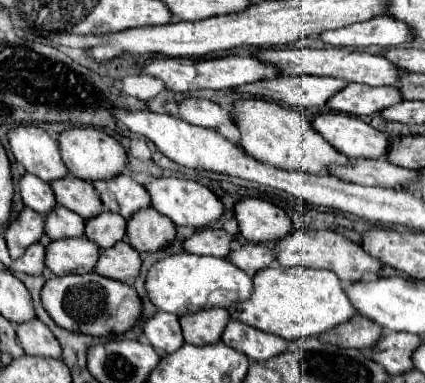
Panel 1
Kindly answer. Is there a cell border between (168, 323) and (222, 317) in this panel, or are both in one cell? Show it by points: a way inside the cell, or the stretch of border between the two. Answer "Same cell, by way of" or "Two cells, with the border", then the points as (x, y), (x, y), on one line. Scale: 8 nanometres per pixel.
Two cells, with the border (179, 317), (180, 328), (182, 328), (182, 336), (184, 337), (185, 343)

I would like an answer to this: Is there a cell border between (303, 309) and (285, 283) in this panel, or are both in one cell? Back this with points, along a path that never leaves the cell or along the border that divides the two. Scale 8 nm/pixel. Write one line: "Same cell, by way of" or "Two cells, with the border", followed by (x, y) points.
Same cell, by way of (292, 298)

